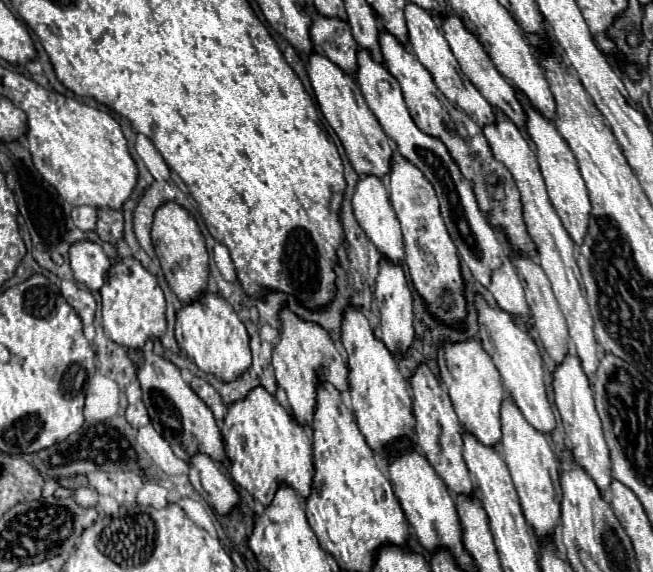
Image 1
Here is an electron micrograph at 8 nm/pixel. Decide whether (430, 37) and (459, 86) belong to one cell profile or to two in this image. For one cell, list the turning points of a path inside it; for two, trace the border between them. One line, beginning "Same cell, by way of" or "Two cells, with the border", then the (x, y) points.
Same cell, by way of (451, 72)

